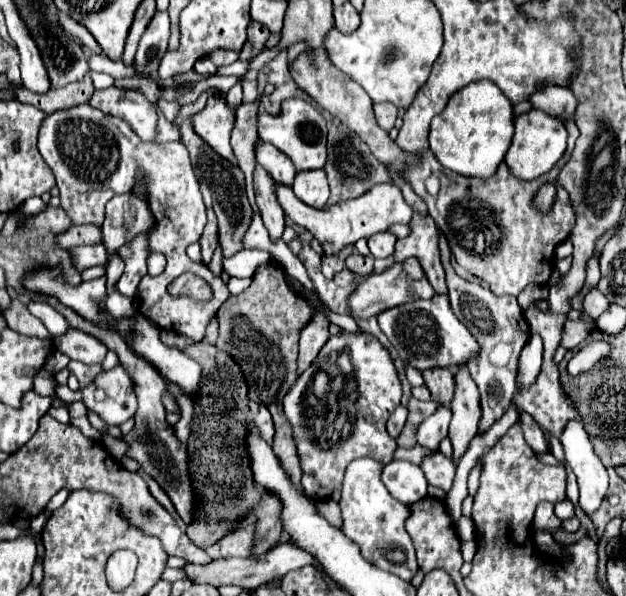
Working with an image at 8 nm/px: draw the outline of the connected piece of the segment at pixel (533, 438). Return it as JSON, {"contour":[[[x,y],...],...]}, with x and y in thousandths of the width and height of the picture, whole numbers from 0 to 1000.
{"contour":[[[831,691],[831,711],[834,711],[834,721],[837,721],[837,735],[847,745],[847,752],[853,755],[853,762],[879,762],[872,732],[869,732],[866,718],[856,711],[856,705],[847,695]]]}

